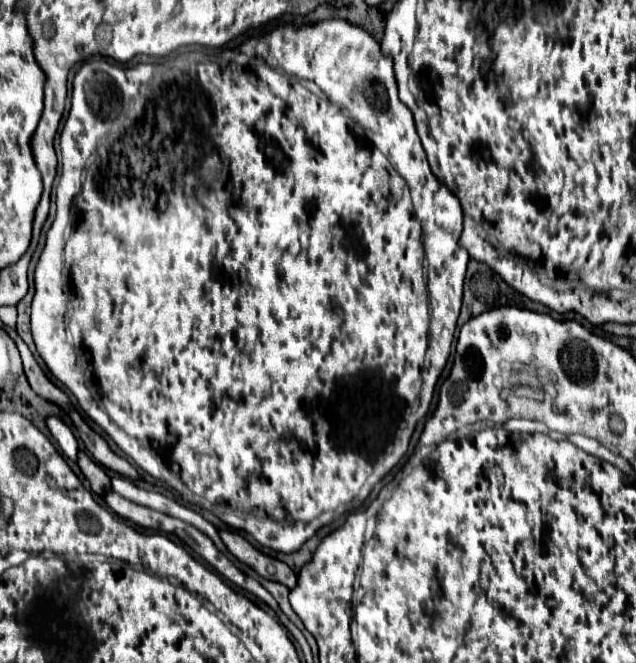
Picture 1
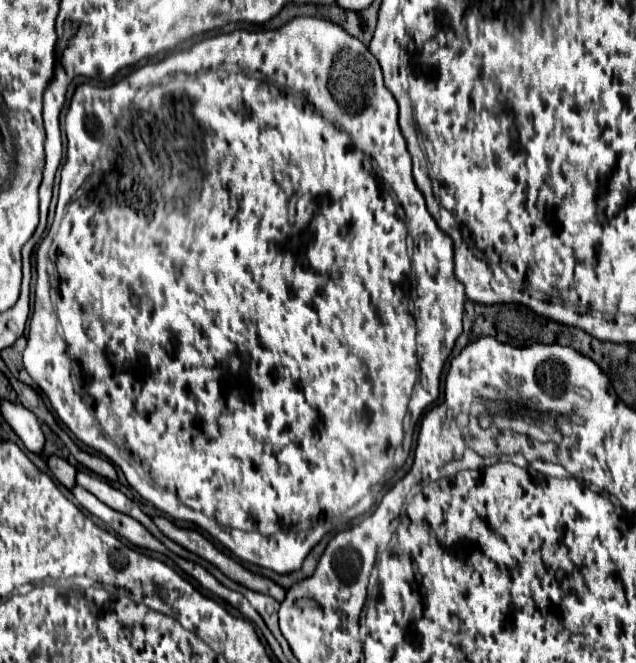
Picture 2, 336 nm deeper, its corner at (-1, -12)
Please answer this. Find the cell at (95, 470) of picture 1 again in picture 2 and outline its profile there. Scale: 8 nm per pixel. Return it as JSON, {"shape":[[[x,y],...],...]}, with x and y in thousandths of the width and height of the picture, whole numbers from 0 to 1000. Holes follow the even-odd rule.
{"shape":[[[79,688],[75,691],[75,703],[82,709],[82,715],[104,733],[104,736],[116,736],[119,733],[119,706],[101,694],[101,691],[91,691],[91,688]]]}

